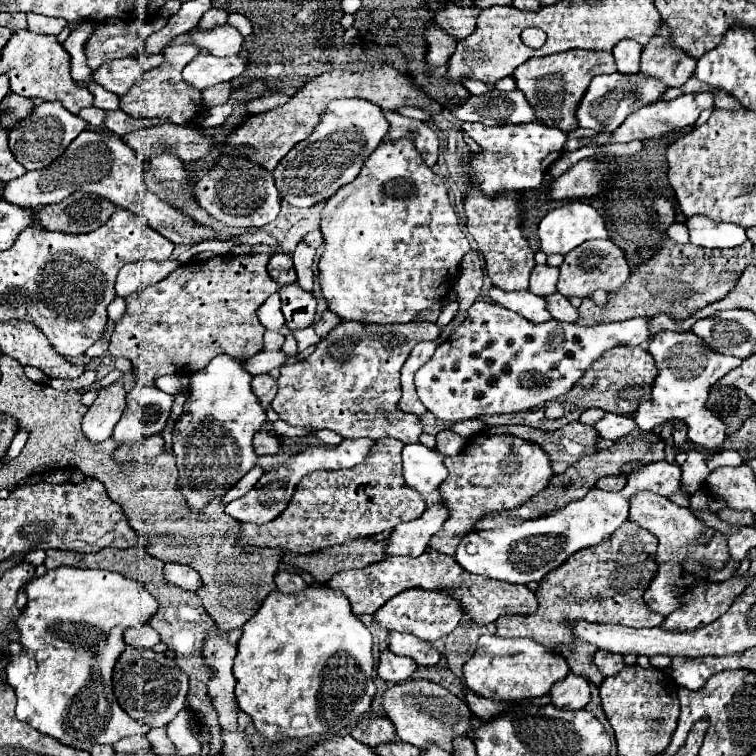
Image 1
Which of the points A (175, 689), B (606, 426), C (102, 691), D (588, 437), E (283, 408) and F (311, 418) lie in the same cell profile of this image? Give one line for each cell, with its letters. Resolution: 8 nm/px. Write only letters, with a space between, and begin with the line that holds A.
A
B
C
D
E F

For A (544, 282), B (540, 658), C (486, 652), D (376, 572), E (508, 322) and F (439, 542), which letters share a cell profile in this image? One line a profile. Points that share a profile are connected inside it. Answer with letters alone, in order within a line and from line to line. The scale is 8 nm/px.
A
B C
D
E
F

